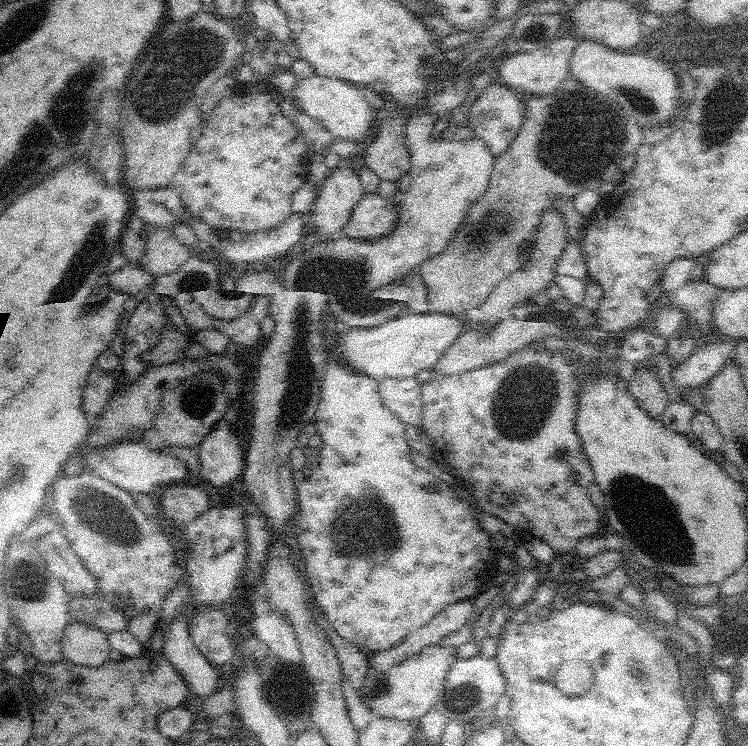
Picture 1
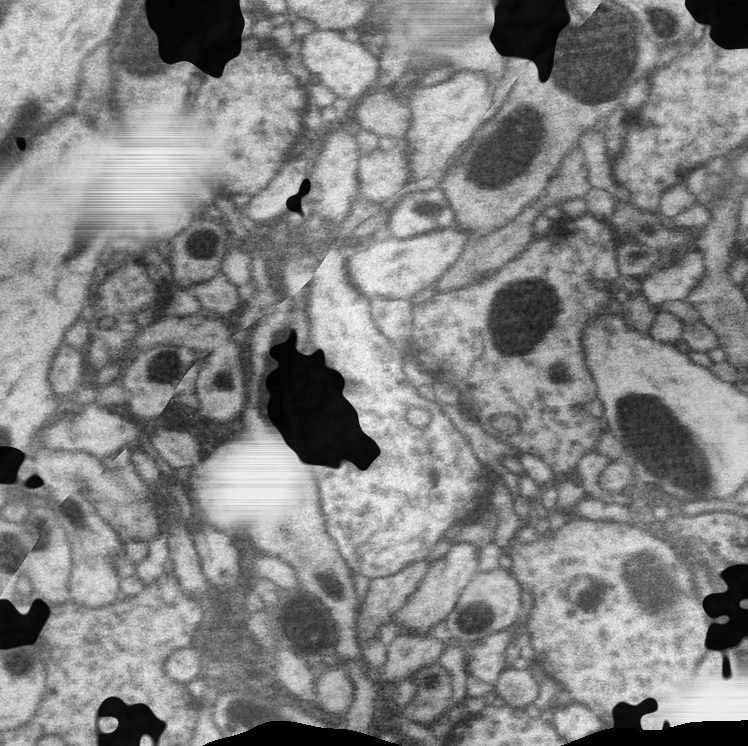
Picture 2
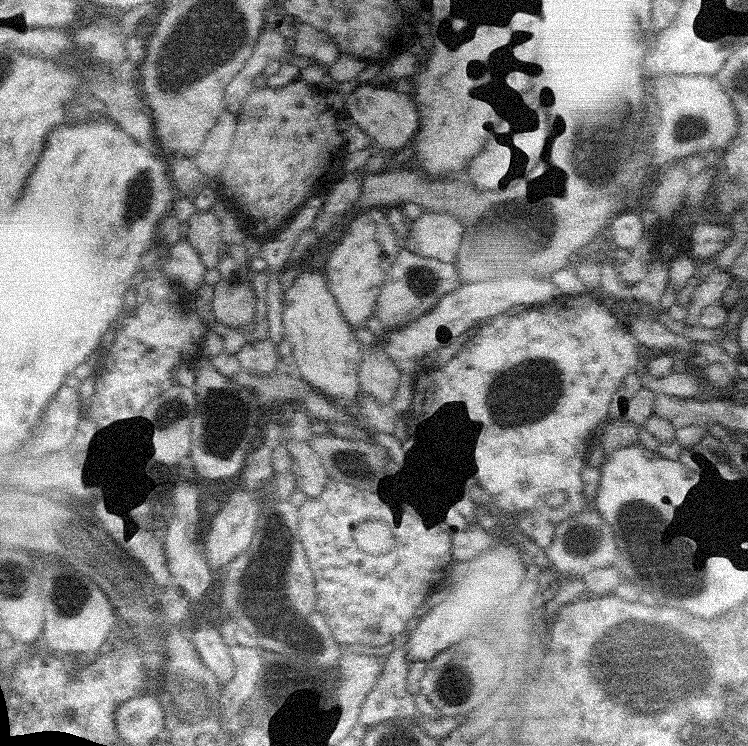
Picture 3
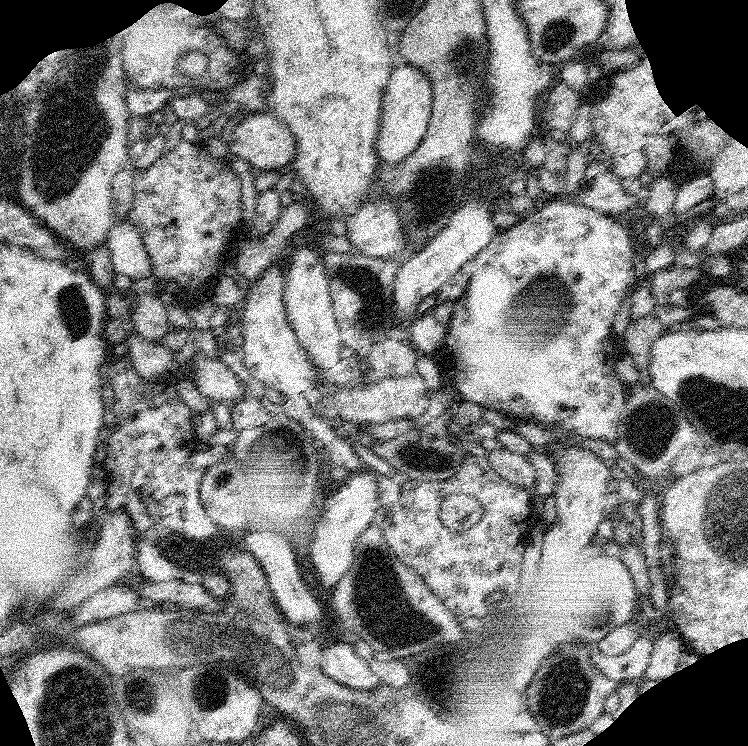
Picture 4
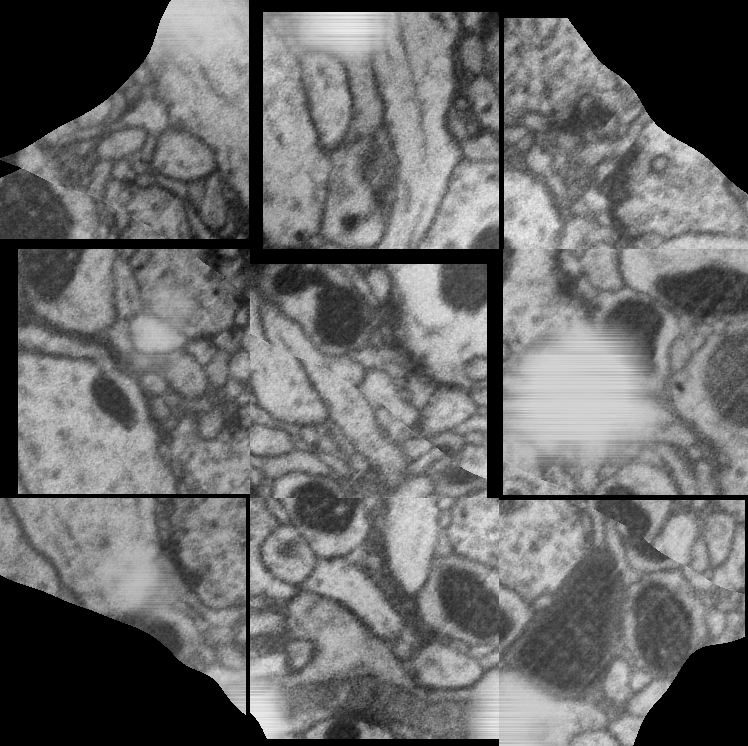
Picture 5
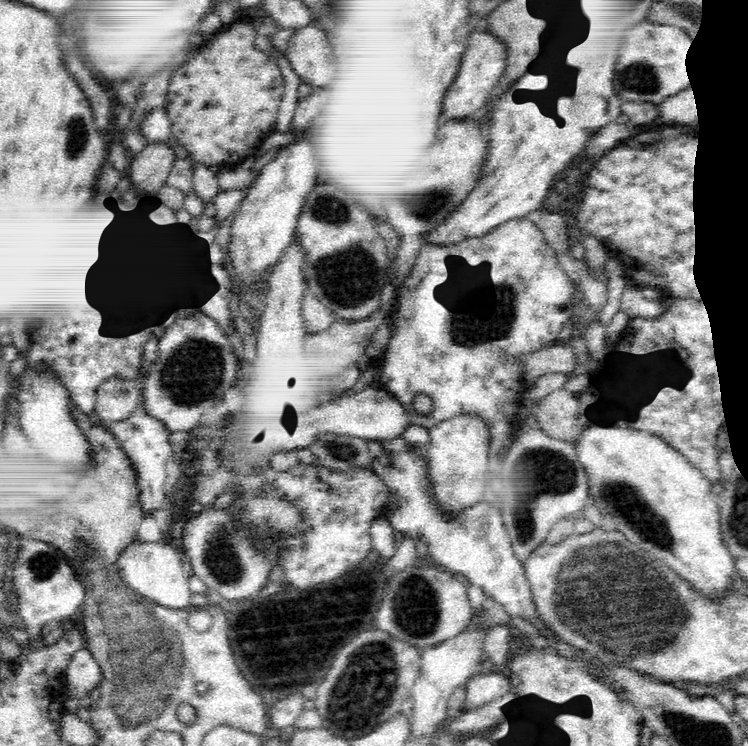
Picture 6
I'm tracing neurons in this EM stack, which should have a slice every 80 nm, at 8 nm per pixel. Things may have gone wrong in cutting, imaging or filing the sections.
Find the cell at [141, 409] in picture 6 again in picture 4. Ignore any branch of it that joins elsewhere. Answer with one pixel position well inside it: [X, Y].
[300, 606]

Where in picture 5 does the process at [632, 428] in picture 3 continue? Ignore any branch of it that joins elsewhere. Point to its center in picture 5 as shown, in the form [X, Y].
[599, 265]

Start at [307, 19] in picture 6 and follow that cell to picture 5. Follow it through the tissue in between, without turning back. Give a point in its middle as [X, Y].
[125, 142]

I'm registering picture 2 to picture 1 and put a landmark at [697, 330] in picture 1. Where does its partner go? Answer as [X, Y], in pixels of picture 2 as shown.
[721, 236]

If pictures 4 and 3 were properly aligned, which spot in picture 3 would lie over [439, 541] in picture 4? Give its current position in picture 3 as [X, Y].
[347, 556]

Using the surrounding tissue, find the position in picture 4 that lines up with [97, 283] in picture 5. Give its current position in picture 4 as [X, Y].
[99, 188]

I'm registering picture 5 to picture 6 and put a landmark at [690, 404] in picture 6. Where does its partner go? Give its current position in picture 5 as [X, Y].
[701, 194]

